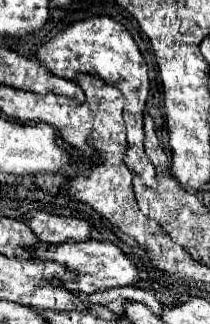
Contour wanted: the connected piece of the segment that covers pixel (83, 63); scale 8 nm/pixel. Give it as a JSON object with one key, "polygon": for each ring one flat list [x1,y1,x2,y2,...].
{"polygon":[[94,16,84,22,76,22,62,32,58,32,48,44,38,50,38,60,42,60,50,72,60,78,76,80,80,74,92,74,102,78,106,84,116,86,126,100,126,134,128,134,128,152,126,166,130,172,140,174,148,188,156,186,156,170,144,152,144,106,148,100,148,68,146,62,128,34,128,30,114,18]]}

